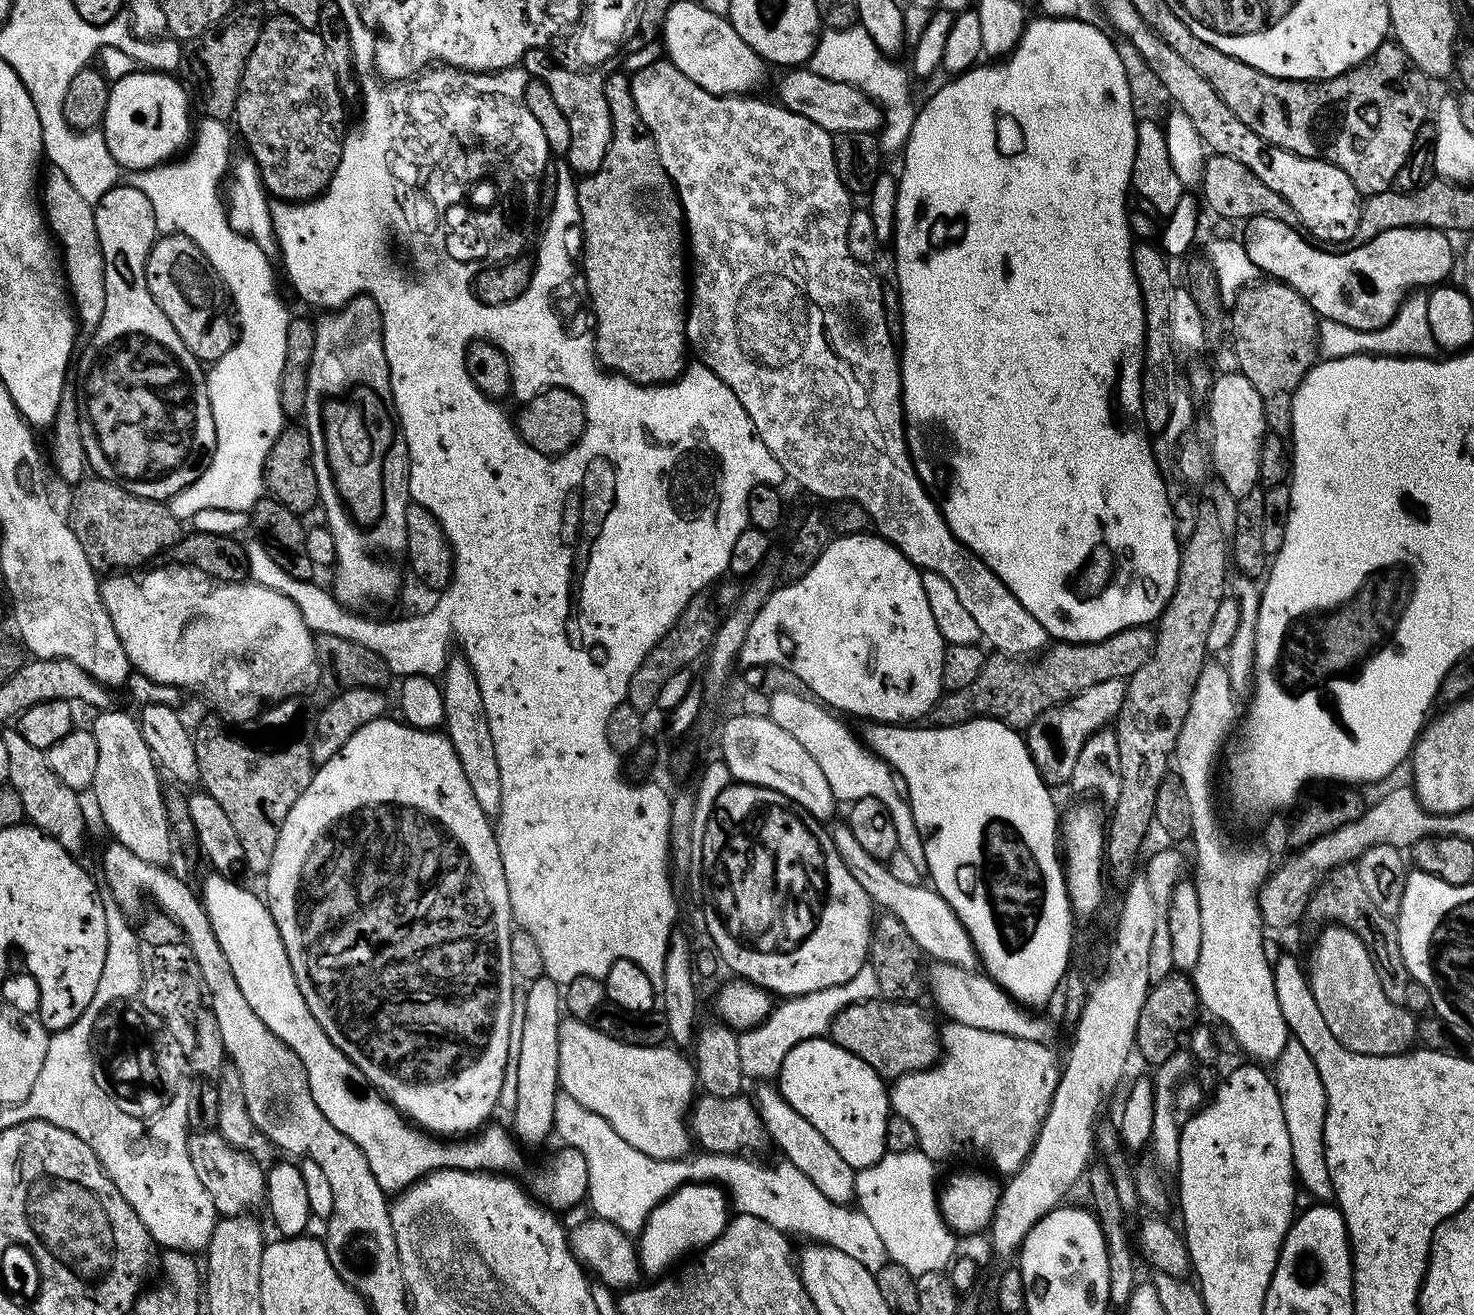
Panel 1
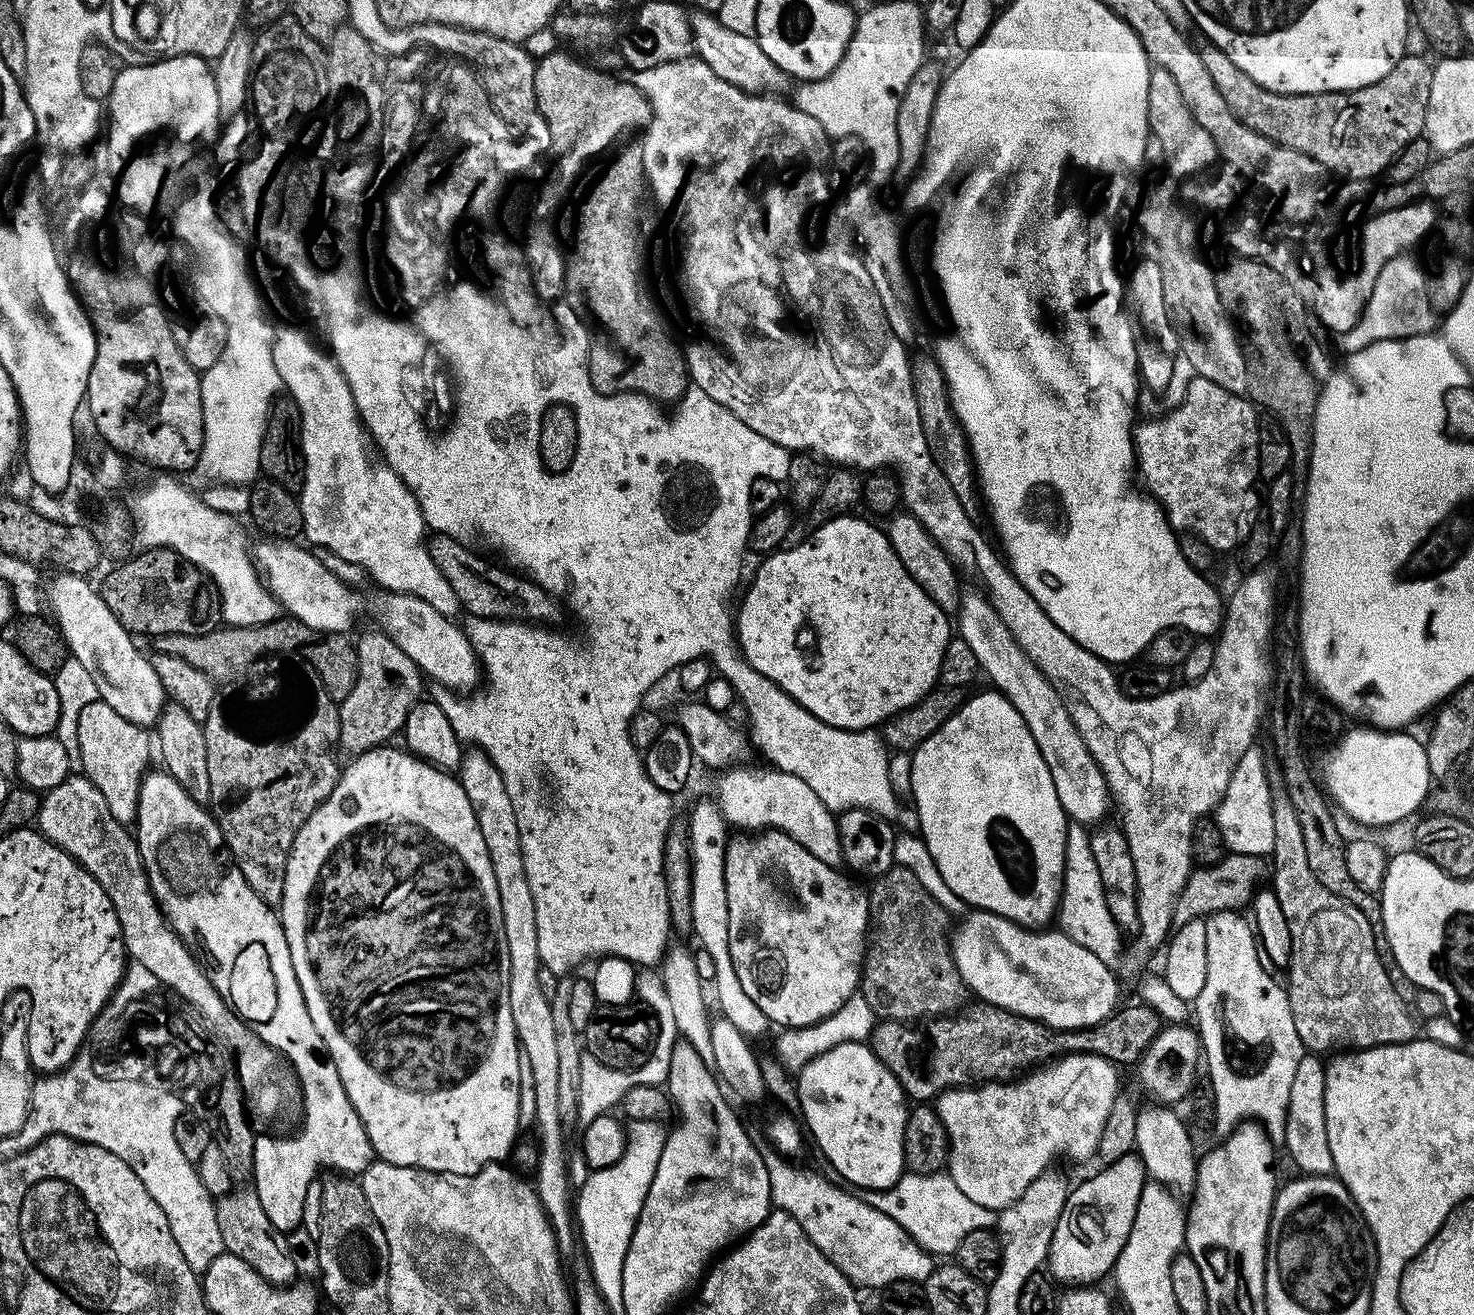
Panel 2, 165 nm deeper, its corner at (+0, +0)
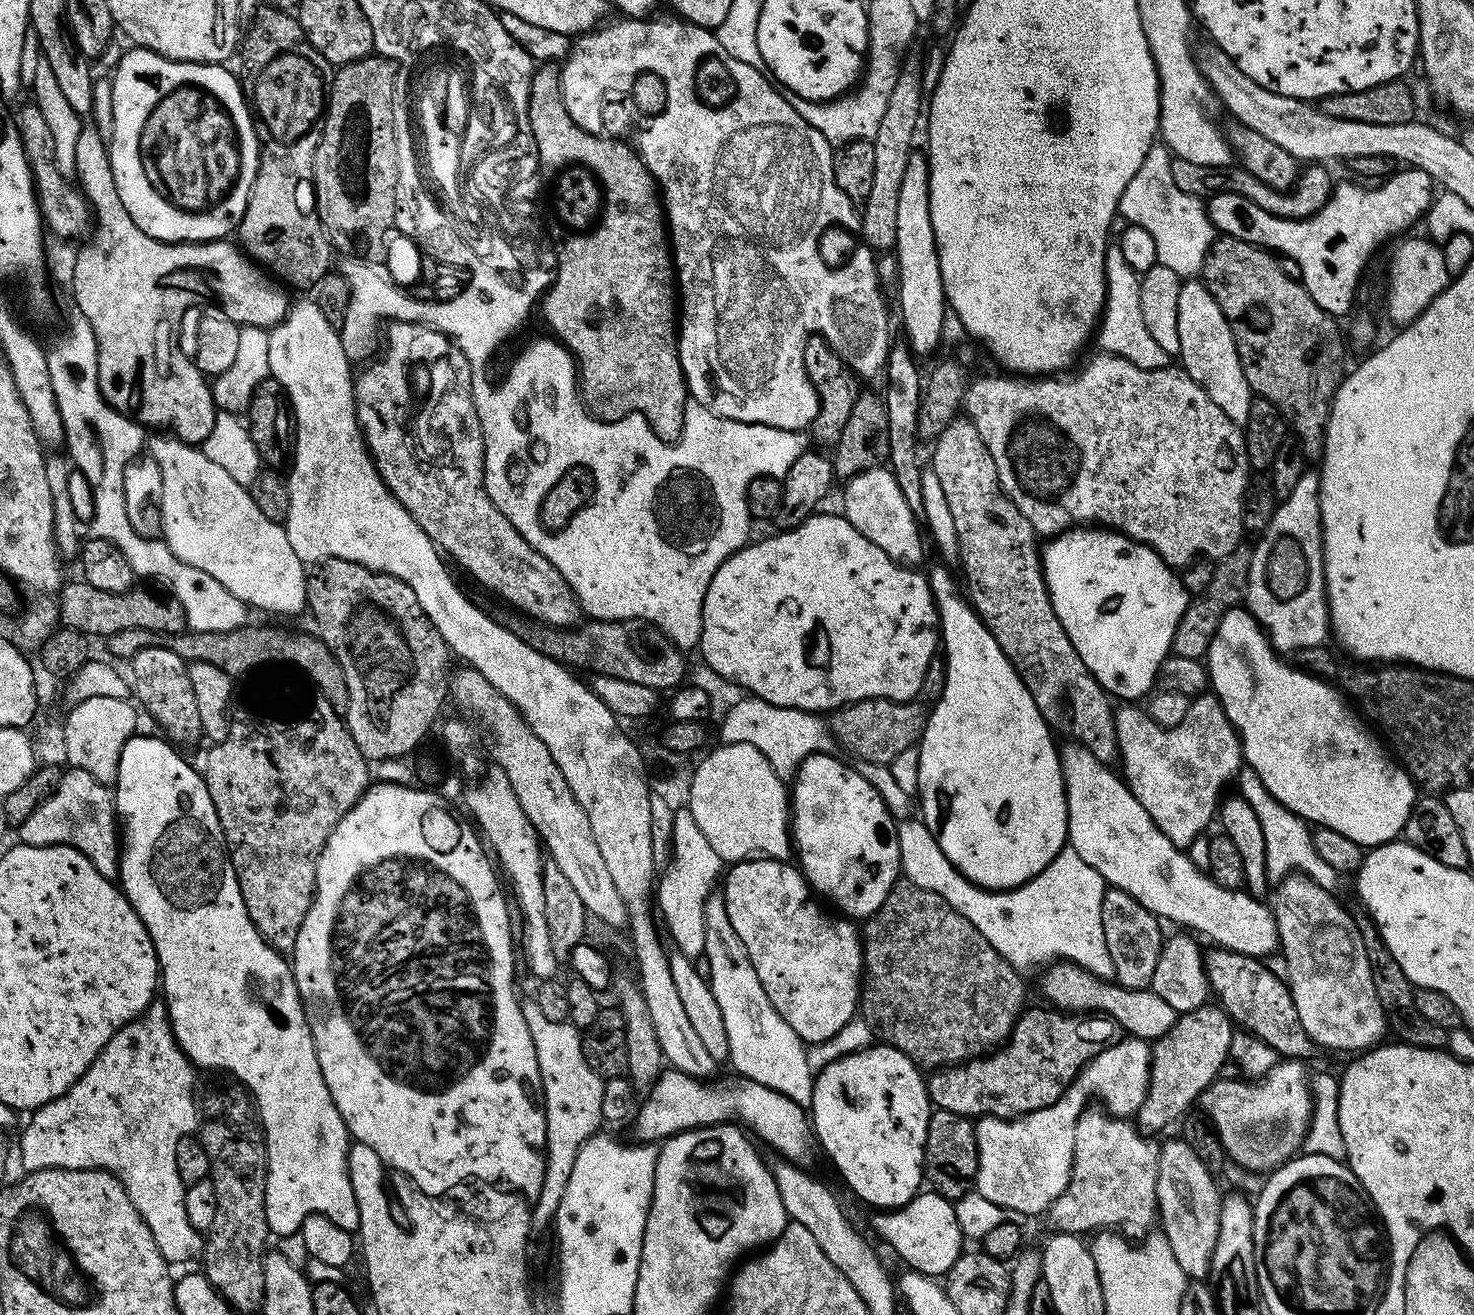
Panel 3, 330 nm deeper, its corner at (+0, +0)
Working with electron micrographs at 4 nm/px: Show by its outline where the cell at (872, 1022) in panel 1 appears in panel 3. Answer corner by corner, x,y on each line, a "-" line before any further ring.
1047,1007
1031,1008
1020,1013
1010,1039
1003,1046
974,1060
933,1071
927,1077
928,1099
936,1108
969,1118
997,1116
1003,1120
1015,1120
1017,1116
1042,1110
1062,1098
1062,1094
1076,1081
1080,1071
1101,1050
1117,1044
1126,1036
1120,1023
1103,1014
1069,1014
1063,1010
1049,1010

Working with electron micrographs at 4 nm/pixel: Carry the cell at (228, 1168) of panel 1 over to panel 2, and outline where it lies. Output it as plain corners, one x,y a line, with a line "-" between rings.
248,1186
239,1190
233,1190
226,1196
216,1200
216,1217
218,1218
218,1230
222,1230
222,1242
225,1252
242,1258
262,1278
266,1278
272,1284
287,1286
297,1279
293,1259
290,1258
290,1250
287,1249
285,1233
279,1232
266,1218
266,1210
262,1210
262,1202
258,1202
258,1194

